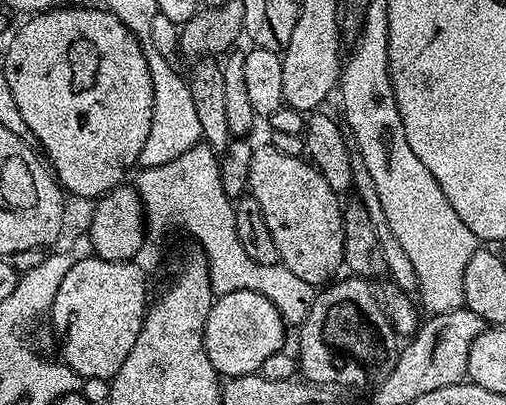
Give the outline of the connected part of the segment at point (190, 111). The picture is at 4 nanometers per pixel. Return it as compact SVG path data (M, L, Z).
M146 28L146 36L138 36L142 45L142 53L148 62L149 76L152 78L153 86L153 112L152 124L148 130L148 138L145 139L141 153L138 155L139 165L142 168L151 168L170 162L178 158L180 154L186 153L201 141L202 131L200 120L196 113L195 103L189 83L184 76L180 76L170 66L171 61L160 50L151 43L151 30Z

